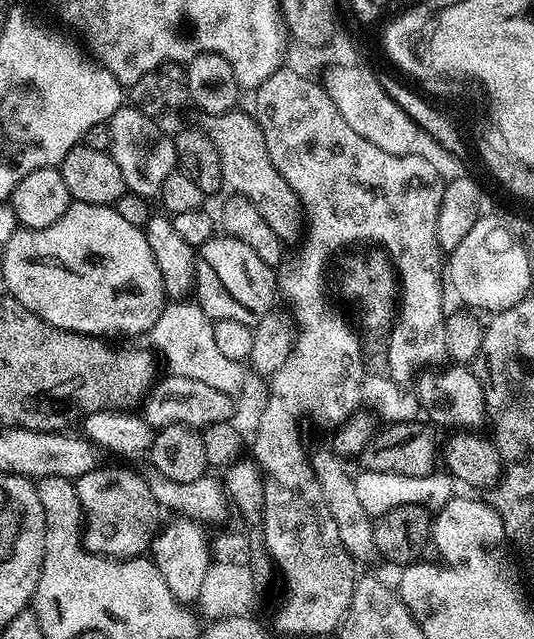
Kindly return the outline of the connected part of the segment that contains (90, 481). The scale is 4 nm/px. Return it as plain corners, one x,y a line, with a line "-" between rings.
99,466
84,474
74,489
80,500
84,517
82,543
88,552
111,558
138,558
149,549
150,541
158,535
160,506
146,482
145,475
130,468

